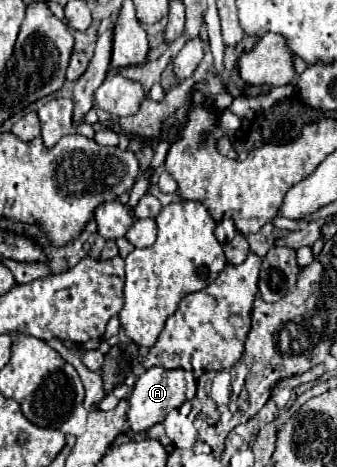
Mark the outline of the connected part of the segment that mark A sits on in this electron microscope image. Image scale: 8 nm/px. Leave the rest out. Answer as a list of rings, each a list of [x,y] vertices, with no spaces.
[[[152,367],[146,373],[142,373],[134,385],[134,391],[128,399],[130,409],[128,409],[128,423],[134,433],[138,431],[148,431],[156,423],[162,423],[164,417],[172,411],[178,409],[184,401],[194,399],[196,395],[196,379],[190,371],[184,369],[162,369],[162,367]]]

